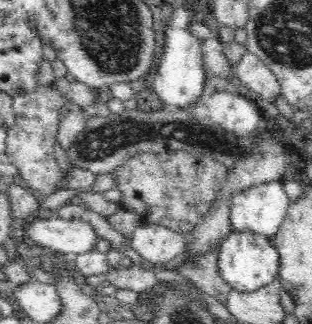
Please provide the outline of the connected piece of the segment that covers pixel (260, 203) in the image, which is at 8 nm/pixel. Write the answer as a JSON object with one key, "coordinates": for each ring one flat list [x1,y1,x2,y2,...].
{"coordinates":[[282,179,250,185,230,197,230,225,238,231,276,237,290,207]]}

